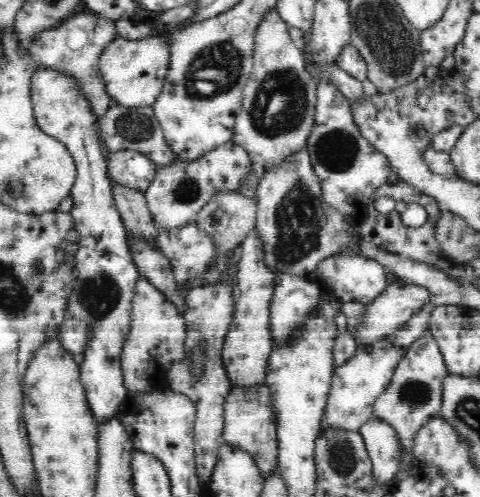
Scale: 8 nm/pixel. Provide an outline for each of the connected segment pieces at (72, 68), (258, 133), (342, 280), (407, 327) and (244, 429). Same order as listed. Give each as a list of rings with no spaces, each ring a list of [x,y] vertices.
[[[82,9],[72,15],[69,19],[62,21],[58,26],[44,30],[35,36],[34,42],[30,44],[30,56],[38,64],[39,68],[58,69],[68,75],[74,76],[78,81],[80,89],[84,91],[86,99],[92,105],[92,111],[100,120],[111,108],[112,100],[104,79],[100,75],[98,67],[98,56],[119,36],[115,22],[108,18],[101,18],[98,14]]]
[[[272,6],[271,9],[267,10],[267,13],[264,14],[262,21],[259,22],[258,28],[255,29],[255,48],[253,60],[253,71],[251,72],[250,78],[248,79],[248,82],[243,90],[243,100],[241,104],[242,109],[239,113],[239,117],[235,121],[233,141],[248,151],[252,163],[259,163],[262,168],[266,168],[268,165],[274,165],[277,162],[282,161],[283,158],[289,157],[292,153],[295,153],[306,145],[310,132],[313,131],[315,116],[317,115],[317,80],[312,74],[310,74],[308,68],[306,68],[306,57],[303,56],[301,50],[298,50],[298,48],[294,45],[294,42],[288,33],[288,24],[279,16],[276,6]]]
[[[330,256],[322,260],[318,267],[306,276],[320,288],[329,289],[342,303],[361,302],[368,304],[382,294],[389,283],[386,281],[387,270],[376,261],[355,256]]]
[[[431,302],[425,304],[392,335],[387,335],[385,339],[377,340],[376,343],[364,346],[358,344],[354,356],[345,363],[336,365],[321,420],[322,430],[334,427],[335,430],[358,431],[373,417],[373,404],[389,386],[398,363],[405,358],[406,350],[428,332],[430,314],[435,307]]]
[[[262,381],[258,385],[235,386],[225,398],[223,404],[225,429],[223,437],[226,444],[242,448],[254,458],[263,480],[272,469],[276,468],[278,457],[277,439],[277,411],[273,400],[272,389],[268,382]]]

